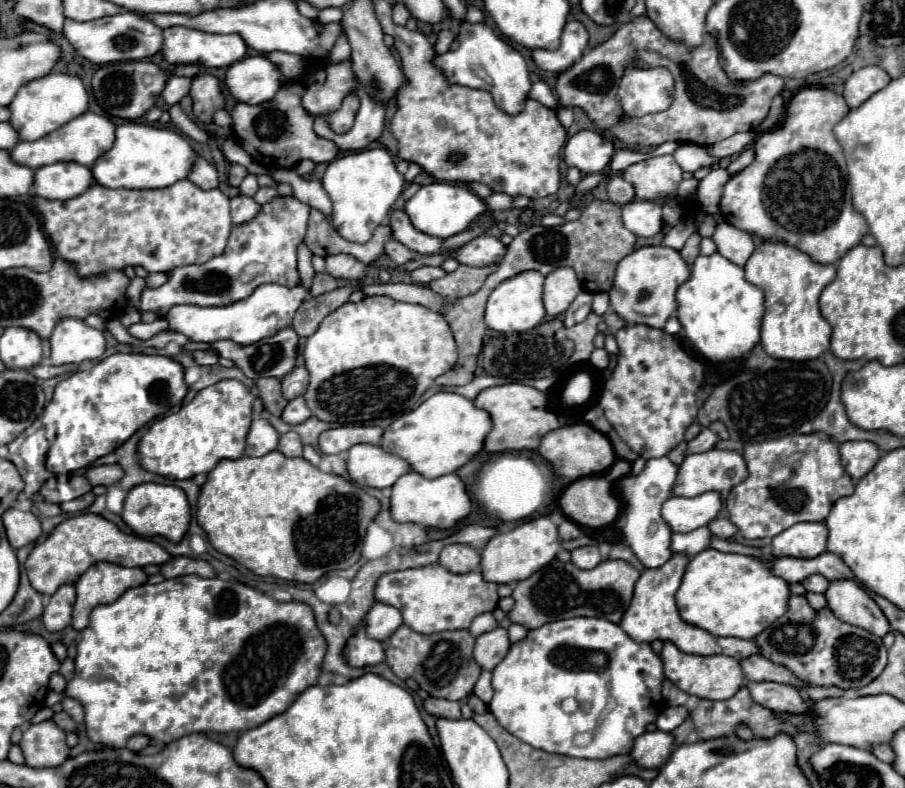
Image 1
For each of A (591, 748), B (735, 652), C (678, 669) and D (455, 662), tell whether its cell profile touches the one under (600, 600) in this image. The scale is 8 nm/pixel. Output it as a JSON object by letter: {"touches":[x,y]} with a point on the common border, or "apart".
{"A":{"touches":[574,617]},"B":{"touches":[631,599]},"C":"apart","D":"apart"}

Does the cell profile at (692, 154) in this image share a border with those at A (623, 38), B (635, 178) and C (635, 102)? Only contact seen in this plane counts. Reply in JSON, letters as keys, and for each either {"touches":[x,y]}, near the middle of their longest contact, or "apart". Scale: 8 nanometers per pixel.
{"A":{"touches":[693,143]},"B":{"touches":[678,163]},"C":"apart"}

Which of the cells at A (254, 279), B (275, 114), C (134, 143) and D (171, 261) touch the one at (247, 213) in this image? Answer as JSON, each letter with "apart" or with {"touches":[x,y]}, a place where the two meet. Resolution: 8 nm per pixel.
{"A":{"touches":[251,219]},"B":"apart","C":"apart","D":{"touches":[229,212]}}

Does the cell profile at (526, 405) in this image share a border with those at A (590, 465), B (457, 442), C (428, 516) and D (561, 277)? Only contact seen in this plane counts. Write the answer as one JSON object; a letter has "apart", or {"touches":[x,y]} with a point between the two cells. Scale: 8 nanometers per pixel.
{"A":{"touches":[545,435]},"B":{"touches":[490,419]},"C":"apart","D":"apart"}

